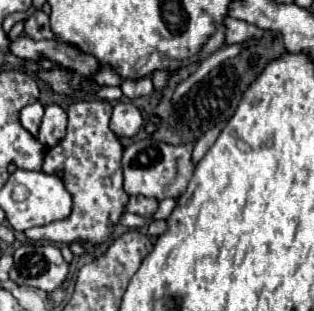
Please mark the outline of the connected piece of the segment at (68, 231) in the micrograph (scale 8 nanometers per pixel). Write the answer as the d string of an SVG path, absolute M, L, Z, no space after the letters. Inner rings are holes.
M103 99L73 103L67 115L69 115L67 137L55 149L47 149L43 169L45 171L65 169L63 177L65 189L71 193L71 197L75 197L73 211L67 219L69 223L55 221L45 227L27 229L25 235L31 241L47 239L53 243L73 243L73 241L101 243L111 235L115 223L119 221L129 201L129 195L123 191L123 175L121 175L123 145L109 127L111 105L105 103Z

